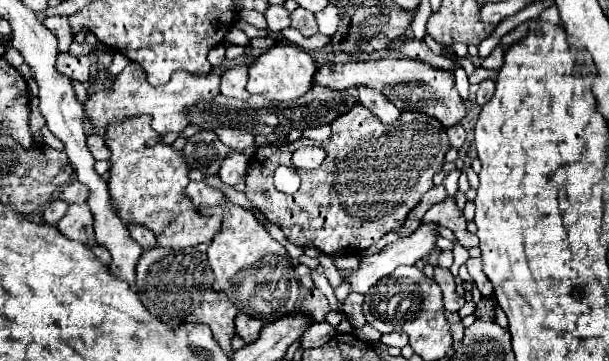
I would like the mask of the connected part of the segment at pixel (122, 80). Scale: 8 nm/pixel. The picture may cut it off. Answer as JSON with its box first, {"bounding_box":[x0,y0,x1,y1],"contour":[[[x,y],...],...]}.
{"bounding_box":[85,62,221,134],"contour":[[[135,62],[127,64],[121,74],[115,78],[115,86],[109,90],[95,92],[87,98],[85,102],[85,118],[91,122],[93,128],[103,132],[111,122],[119,122],[129,116],[151,116],[151,126],[159,134],[167,132],[181,132],[189,120],[187,120],[187,110],[195,106],[195,102],[201,100],[215,100],[219,96],[219,82],[221,74],[209,72],[209,74],[189,74],[185,70],[173,72],[171,80],[165,86],[151,86],[147,82],[147,76],[143,68]]]}

